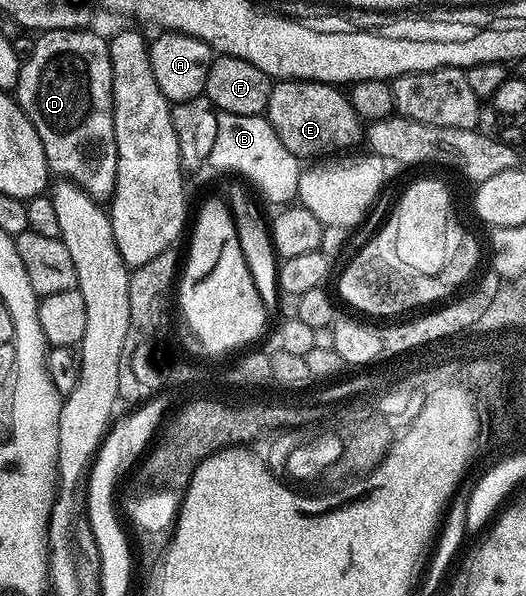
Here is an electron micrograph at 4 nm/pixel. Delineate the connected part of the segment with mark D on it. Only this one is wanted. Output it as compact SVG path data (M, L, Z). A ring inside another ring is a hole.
M91 29L42 32L19 69L17 102L41 137L48 168L100 201L114 193L117 181L112 93L109 43Z

